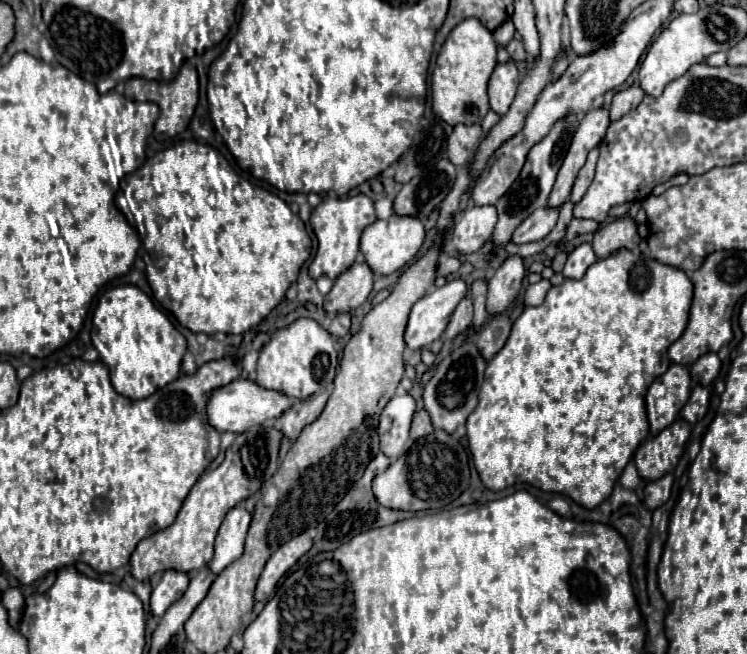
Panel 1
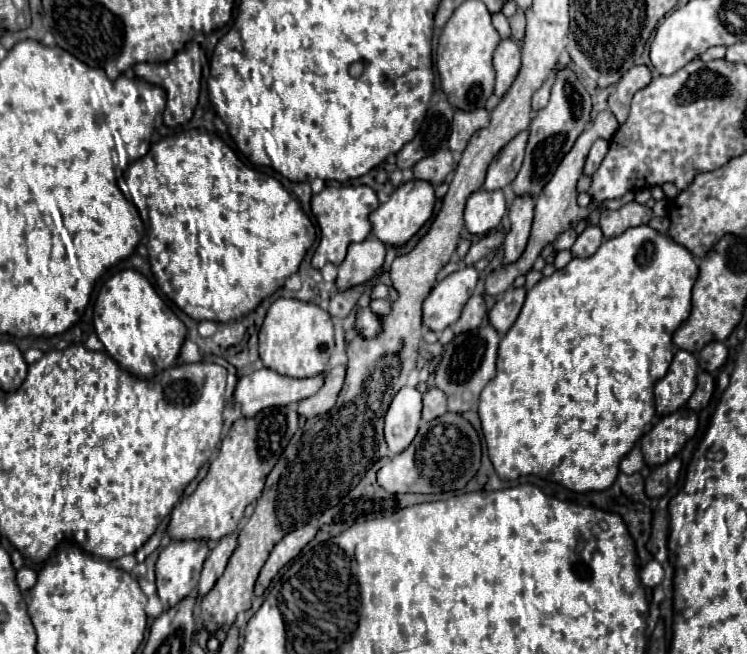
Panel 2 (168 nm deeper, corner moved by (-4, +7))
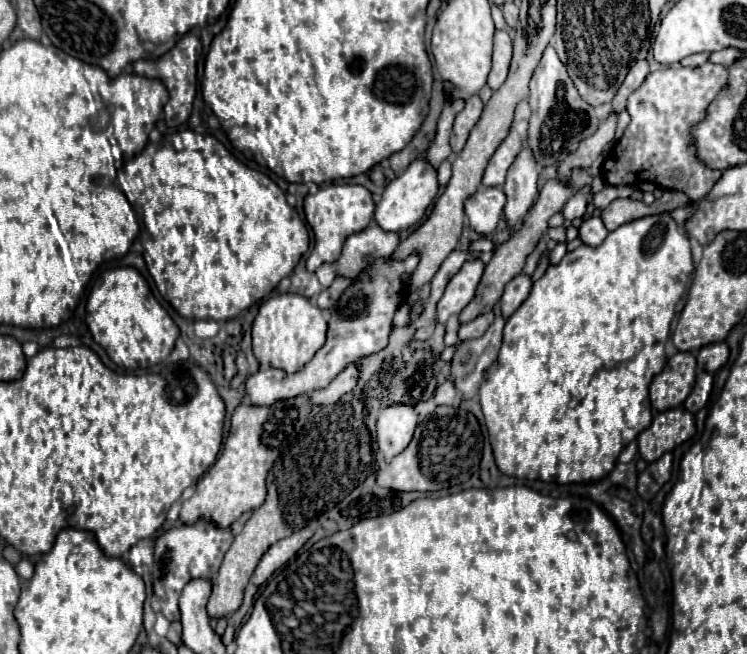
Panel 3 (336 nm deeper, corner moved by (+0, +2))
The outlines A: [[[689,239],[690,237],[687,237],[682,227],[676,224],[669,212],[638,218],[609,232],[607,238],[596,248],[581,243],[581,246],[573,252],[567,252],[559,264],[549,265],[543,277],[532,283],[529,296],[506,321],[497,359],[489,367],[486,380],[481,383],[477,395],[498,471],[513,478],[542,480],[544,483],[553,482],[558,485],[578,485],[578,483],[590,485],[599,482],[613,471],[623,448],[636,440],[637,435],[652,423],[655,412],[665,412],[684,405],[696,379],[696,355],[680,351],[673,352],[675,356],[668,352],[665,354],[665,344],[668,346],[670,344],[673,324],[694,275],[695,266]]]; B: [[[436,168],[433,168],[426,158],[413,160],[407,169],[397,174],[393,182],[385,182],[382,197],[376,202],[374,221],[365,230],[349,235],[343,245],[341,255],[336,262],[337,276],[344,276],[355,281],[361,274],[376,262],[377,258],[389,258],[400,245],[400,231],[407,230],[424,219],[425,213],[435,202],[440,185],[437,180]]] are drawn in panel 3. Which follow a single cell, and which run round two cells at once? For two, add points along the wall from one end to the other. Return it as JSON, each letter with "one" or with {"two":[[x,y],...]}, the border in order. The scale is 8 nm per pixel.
{"A":{"two":[[669,354],[662,370],[648,385],[649,403],[655,411]]},"B":{"two":[[373,222],[386,231],[395,231],[397,233]]}}

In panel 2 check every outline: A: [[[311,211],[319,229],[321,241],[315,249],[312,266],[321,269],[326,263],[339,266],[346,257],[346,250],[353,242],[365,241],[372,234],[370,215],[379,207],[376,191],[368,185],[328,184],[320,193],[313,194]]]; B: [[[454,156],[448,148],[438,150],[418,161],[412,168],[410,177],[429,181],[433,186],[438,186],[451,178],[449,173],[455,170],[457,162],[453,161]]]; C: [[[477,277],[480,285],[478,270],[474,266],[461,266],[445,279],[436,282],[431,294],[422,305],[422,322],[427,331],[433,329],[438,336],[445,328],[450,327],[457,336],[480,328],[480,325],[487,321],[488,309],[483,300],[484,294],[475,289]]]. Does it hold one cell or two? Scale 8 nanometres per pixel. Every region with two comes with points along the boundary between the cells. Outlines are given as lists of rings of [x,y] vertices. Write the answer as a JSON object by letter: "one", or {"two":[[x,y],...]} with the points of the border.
{"A":"one","B":"one","C":{"two":[[477,292],[466,301],[457,319],[449,326]]}}

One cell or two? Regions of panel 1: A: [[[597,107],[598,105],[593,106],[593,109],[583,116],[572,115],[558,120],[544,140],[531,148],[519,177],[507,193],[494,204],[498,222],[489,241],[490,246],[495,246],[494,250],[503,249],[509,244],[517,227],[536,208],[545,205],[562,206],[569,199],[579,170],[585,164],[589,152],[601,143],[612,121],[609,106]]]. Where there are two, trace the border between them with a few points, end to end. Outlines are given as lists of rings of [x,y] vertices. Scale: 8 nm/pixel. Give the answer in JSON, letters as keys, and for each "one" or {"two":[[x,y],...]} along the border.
{"A":{"two":[[581,116],[562,159],[560,168],[556,173],[554,183],[547,198],[548,204]]}}

